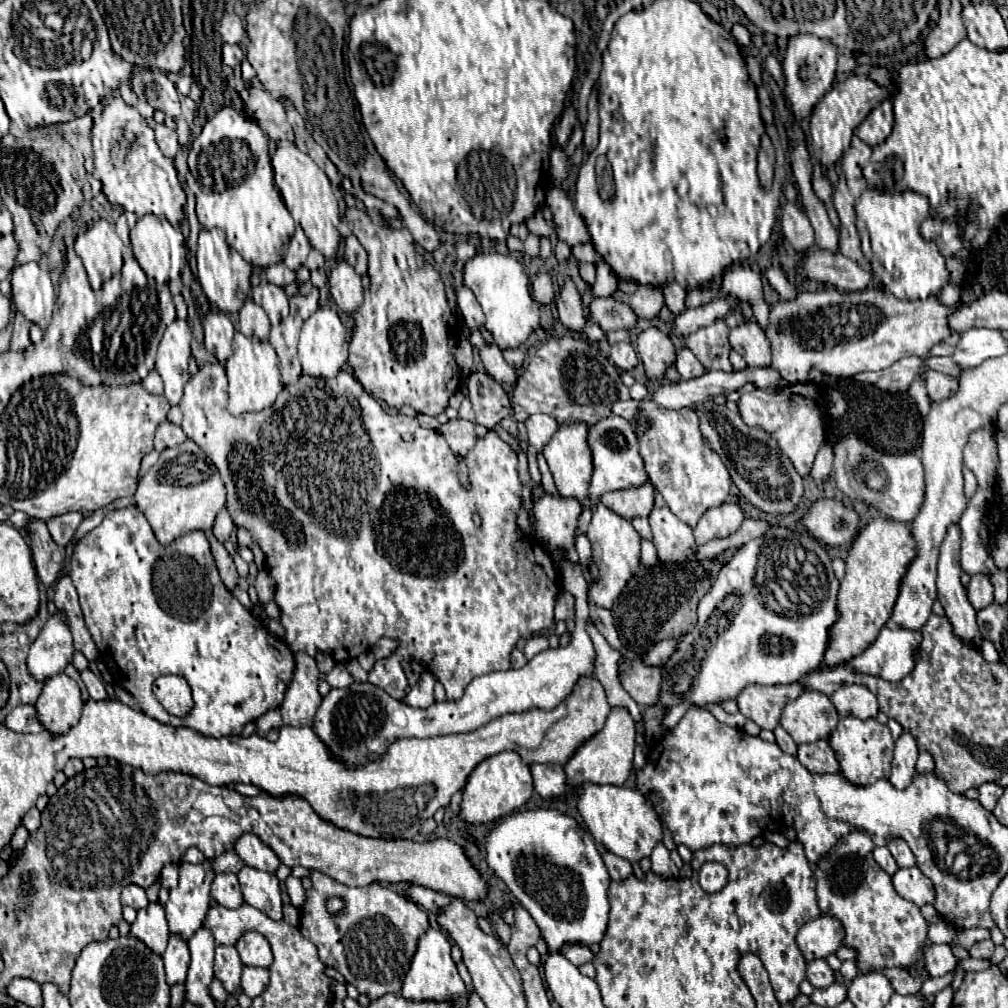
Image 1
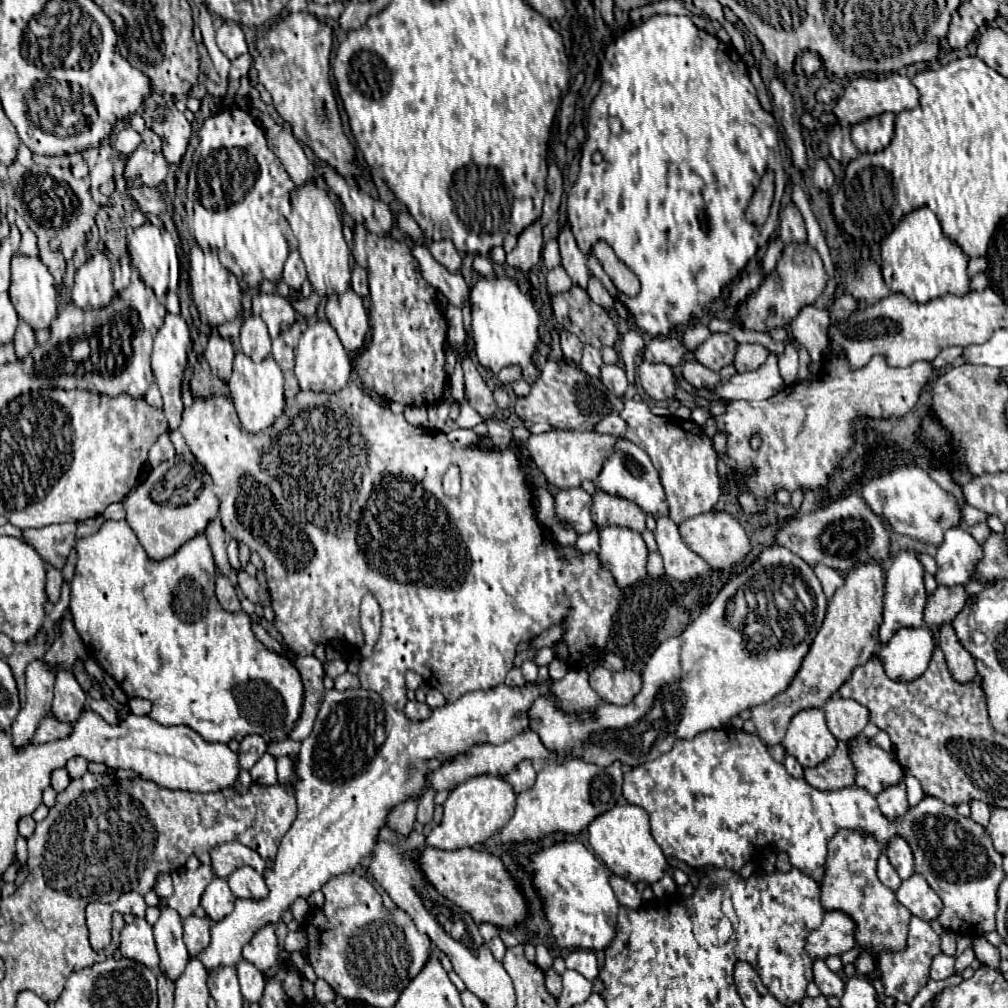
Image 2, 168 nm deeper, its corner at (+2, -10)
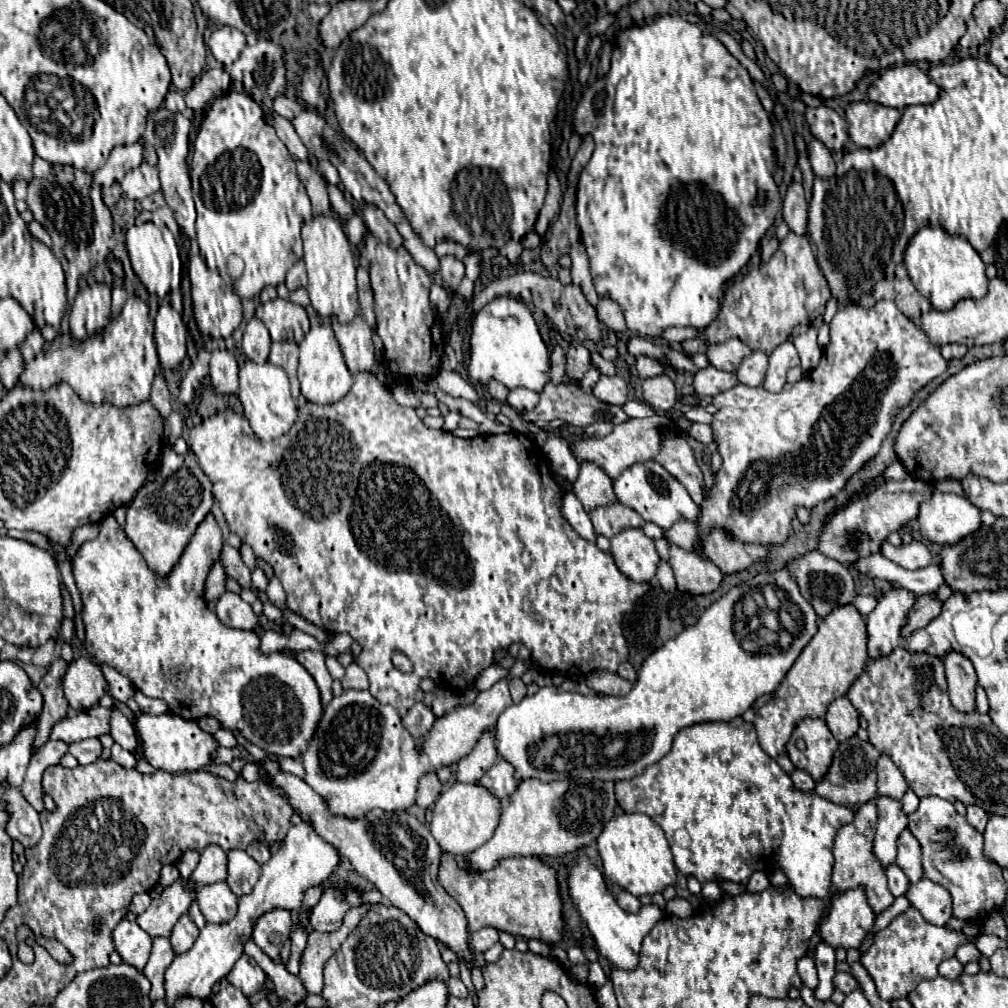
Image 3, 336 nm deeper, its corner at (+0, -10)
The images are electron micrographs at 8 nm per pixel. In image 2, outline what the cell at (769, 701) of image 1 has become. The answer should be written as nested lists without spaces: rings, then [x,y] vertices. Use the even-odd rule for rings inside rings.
[[[878,563],[858,565],[846,575],[846,583],[828,603],[824,623],[814,637],[806,659],[802,659],[802,667],[798,669],[798,675],[792,679],[790,687],[782,691],[782,695],[770,699],[770,703],[752,707],[752,721],[756,725],[758,737],[768,747],[782,743],[788,723],[798,711],[822,707],[838,691],[838,687],[850,679],[858,665],[864,665],[874,657],[878,649],[878,627],[882,623],[882,595],[884,571]]]

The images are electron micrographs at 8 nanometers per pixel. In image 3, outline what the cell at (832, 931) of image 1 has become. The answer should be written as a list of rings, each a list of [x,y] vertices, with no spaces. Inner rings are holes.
[[[850,889],[832,899],[826,919],[820,925],[820,941],[834,949],[858,949],[872,929],[874,919],[876,915],[866,901],[864,889]]]

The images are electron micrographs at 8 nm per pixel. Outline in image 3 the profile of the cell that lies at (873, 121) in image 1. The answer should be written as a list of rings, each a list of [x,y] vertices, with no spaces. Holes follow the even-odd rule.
[[[868,101],[852,103],[846,109],[850,139],[856,143],[856,147],[876,149],[890,139],[900,115],[902,113],[892,107],[880,107]]]

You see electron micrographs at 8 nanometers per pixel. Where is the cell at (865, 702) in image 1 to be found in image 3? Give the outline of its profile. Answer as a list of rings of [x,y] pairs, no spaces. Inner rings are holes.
[[[838,697],[828,707],[826,725],[838,741],[846,741],[858,731],[858,711],[846,697]]]

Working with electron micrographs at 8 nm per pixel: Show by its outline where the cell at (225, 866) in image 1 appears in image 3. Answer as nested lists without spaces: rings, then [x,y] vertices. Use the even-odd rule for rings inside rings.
[[[178,879],[174,885],[166,887],[158,899],[150,903],[144,915],[138,915],[136,923],[148,931],[152,937],[168,937],[176,921],[190,911],[192,901],[196,901],[198,889],[186,887],[184,879]]]

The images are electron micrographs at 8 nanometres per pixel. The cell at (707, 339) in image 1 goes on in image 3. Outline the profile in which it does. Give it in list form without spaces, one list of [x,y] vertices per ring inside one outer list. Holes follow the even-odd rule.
[[[728,339],[724,343],[710,345],[706,351],[706,357],[710,365],[714,365],[720,371],[736,371],[736,367],[742,363],[744,355],[752,351],[748,345],[744,345],[740,339]]]

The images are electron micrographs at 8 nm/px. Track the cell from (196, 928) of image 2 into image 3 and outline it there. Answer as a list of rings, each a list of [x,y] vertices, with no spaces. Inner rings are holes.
[[[182,915],[170,933],[170,941],[172,941],[174,951],[176,953],[188,951],[194,945],[194,941],[198,939],[198,933],[200,933],[200,929],[196,927],[196,923],[188,915]]]

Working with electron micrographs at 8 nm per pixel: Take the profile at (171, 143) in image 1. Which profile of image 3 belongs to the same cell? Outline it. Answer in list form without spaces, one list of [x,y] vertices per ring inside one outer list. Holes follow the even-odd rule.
[[[142,161],[140,167],[128,171],[122,179],[122,191],[130,197],[130,199],[138,199],[142,201],[144,197],[156,193],[160,189],[160,175],[158,175],[158,167],[148,165],[146,161]]]

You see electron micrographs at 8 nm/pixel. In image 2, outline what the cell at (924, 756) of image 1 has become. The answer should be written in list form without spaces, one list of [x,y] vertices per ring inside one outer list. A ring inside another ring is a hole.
[[[906,775],[906,777],[904,777],[904,783],[906,783],[906,793],[908,793],[908,805],[910,805],[910,807],[918,805],[918,803],[920,803],[920,799],[924,797],[922,787],[920,787],[920,783],[918,783],[918,779],[914,779],[914,777]]]

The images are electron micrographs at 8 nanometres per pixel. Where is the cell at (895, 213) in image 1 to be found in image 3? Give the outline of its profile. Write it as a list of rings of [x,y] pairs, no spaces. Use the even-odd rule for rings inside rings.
[[[936,223],[924,225],[914,233],[904,251],[904,267],[914,287],[940,311],[952,309],[964,297],[982,299],[988,291],[986,267],[974,247],[962,235],[952,235]]]

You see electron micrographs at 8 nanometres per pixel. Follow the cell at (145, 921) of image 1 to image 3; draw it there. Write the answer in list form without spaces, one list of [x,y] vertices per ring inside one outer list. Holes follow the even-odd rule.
[[[122,919],[112,933],[112,939],[116,941],[116,951],[120,953],[122,961],[142,971],[150,959],[152,937],[138,923]]]

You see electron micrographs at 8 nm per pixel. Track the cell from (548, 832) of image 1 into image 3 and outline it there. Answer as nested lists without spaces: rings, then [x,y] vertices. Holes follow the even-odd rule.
[[[578,855],[578,857],[572,859],[572,863],[568,865],[566,885],[568,885],[568,895],[570,895],[572,903],[574,903],[580,919],[584,921],[584,925],[588,925],[588,929],[590,929],[594,941],[596,941],[598,951],[618,969],[636,967],[642,939],[664,917],[664,911],[654,903],[642,905],[642,909],[638,913],[624,911],[616,903],[612,893],[608,891],[604,875],[596,869],[596,865],[590,861],[588,855]]]

